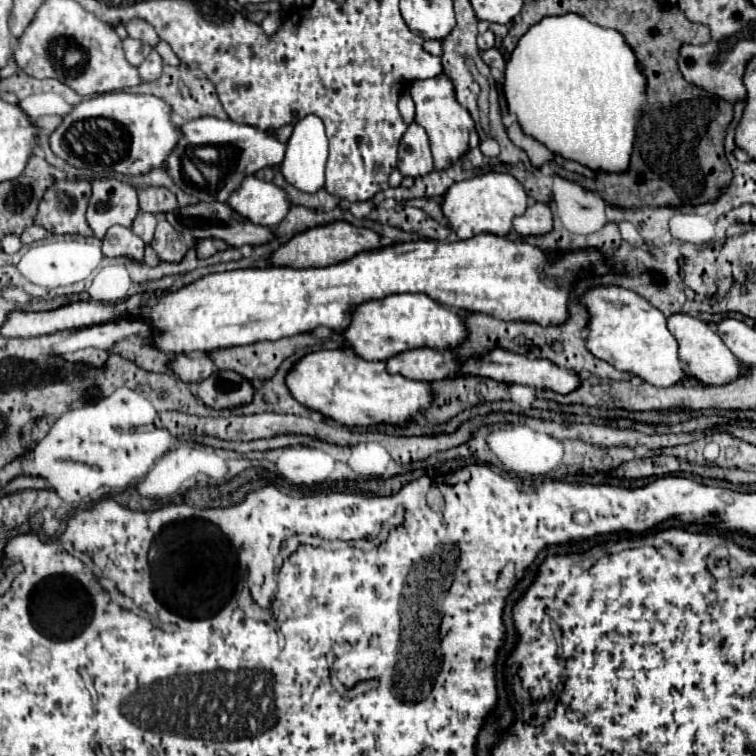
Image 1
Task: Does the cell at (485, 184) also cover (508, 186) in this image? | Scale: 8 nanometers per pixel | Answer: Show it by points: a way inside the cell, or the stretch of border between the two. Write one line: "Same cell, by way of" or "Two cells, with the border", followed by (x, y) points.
Same cell, by way of (496, 185)

